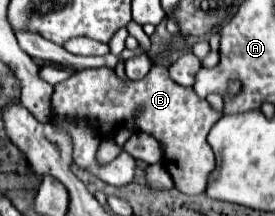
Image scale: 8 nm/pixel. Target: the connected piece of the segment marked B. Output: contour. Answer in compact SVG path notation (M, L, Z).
M153 65L151 71L137 81L123 81L113 69L83 69L69 79L57 83L51 95L51 109L57 117L75 117L85 121L101 139L113 137L127 123L135 123L139 133L157 137L165 153L165 169L169 171L175 189L185 195L205 193L209 173L215 169L215 157L207 143L207 133L223 113L211 109L205 99L199 99L193 87L181 87L171 77L165 65Z

